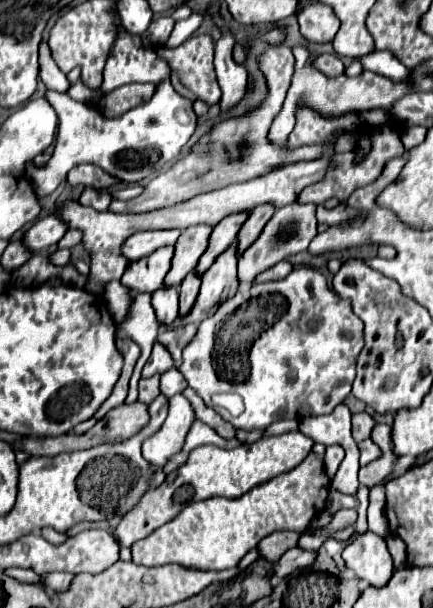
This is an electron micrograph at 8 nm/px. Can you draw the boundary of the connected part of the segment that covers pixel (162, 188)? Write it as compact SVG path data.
M267 49L261 57L261 69L267 77L267 85L269 85L269 97L265 99L265 103L255 109L253 113L245 115L245 117L235 117L235 119L227 119L221 121L219 125L215 125L201 141L199 145L193 149L193 153L189 153L187 157L179 159L175 163L175 167L171 167L167 173L155 177L143 191L143 195L131 199L131 201L113 201L109 205L109 211L113 213L125 213L125 211L133 211L133 213L145 213L145 211L153 211L157 207L167 207L173 203L181 203L185 199L191 199L193 195L199 193L207 193L207 191L215 191L221 189L229 183L243 183L249 181L253 177L265 175L269 173L273 167L281 165L281 163L297 163L297 161L307 161L307 159L317 159L323 153L333 153L333 141L335 135L331 137L327 147L301 147L301 149L293 149L287 151L285 147L273 145L267 141L267 131L275 119L275 115L281 109L287 89L291 85L293 79L293 67L295 67L295 57L291 53L291 49Z

